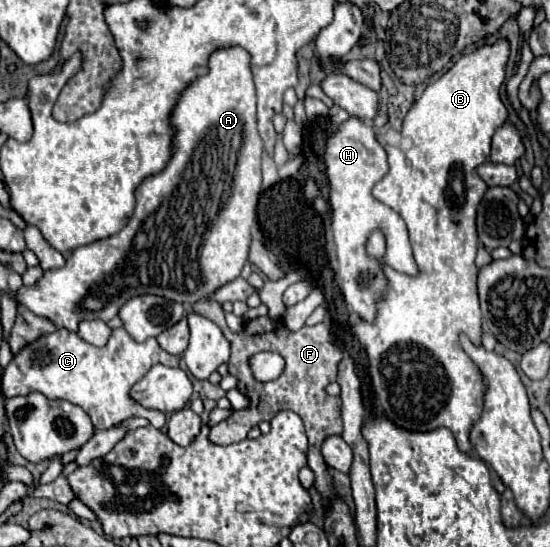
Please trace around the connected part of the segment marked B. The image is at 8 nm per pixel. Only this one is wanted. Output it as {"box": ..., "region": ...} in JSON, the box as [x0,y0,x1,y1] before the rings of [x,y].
{"box":[351,39,509,453],"region":[[[505,39],[497,41],[495,45],[481,47],[475,53],[463,55],[445,75],[441,75],[435,83],[429,83],[423,95],[409,109],[401,129],[401,143],[397,147],[387,147],[389,173],[373,187],[373,197],[389,205],[405,221],[419,273],[397,273],[389,265],[381,263],[387,285],[381,293],[381,299],[375,303],[377,315],[373,321],[357,319],[351,325],[353,335],[367,351],[369,375],[373,381],[375,405],[379,413],[407,431],[425,433],[437,427],[447,427],[463,453],[473,449],[469,433],[481,415],[481,399],[487,387],[485,377],[465,355],[459,343],[459,335],[467,333],[473,345],[481,347],[481,309],[477,297],[475,265],[475,209],[481,201],[481,195],[487,191],[487,185],[477,175],[475,167],[489,159],[493,131],[507,119],[507,109],[499,95],[499,87],[505,81],[507,57],[509,43]]]}

